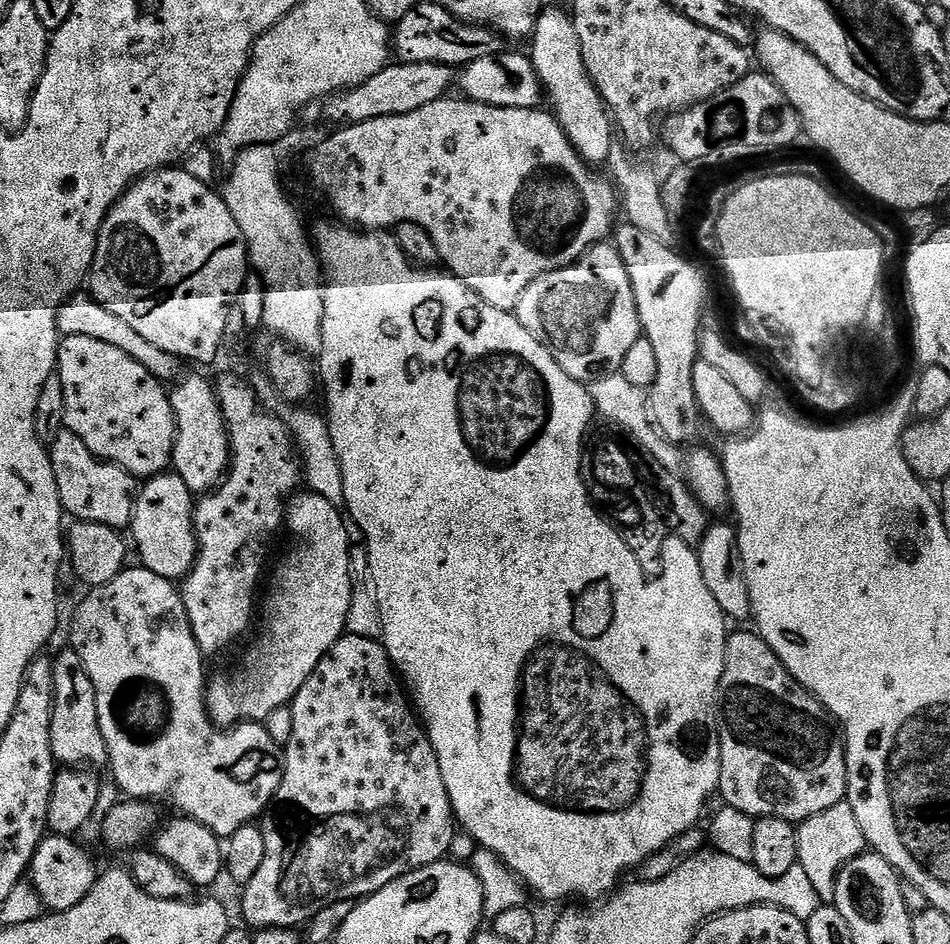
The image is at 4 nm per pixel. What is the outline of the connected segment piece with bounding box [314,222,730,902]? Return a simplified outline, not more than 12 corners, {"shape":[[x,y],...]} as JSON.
{"shape":[[391,231],[318,380],[459,827],[603,901],[720,787],[724,611],[592,393]]}

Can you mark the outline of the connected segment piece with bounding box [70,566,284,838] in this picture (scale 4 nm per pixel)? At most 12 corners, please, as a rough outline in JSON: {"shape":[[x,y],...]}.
{"shape":[[125,567],[72,616],[115,787],[227,838],[284,753],[206,718],[173,581]]}

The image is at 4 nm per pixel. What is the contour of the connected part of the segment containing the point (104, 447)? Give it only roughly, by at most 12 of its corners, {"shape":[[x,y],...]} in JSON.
{"shape":[[66,336],[64,427],[134,478],[169,471],[172,397],[142,362]]}

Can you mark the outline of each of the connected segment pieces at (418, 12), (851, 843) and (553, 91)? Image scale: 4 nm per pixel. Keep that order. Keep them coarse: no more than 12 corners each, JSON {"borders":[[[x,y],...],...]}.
{"borders":[[[421,2],[394,24],[402,64],[463,66],[501,51],[482,24]],[[845,802],[799,825],[799,864],[821,902],[868,839]],[[545,7],[532,65],[585,162],[603,165],[614,121],[588,77],[571,15]]]}

